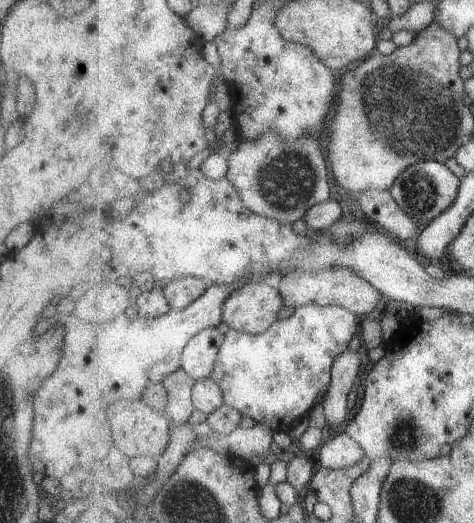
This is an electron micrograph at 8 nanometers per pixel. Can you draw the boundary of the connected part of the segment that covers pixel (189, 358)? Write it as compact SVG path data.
M216 328L200 331L196 337L190 339L182 353L181 367L190 377L196 379L196 382L210 378L225 339L226 334L220 333Z

